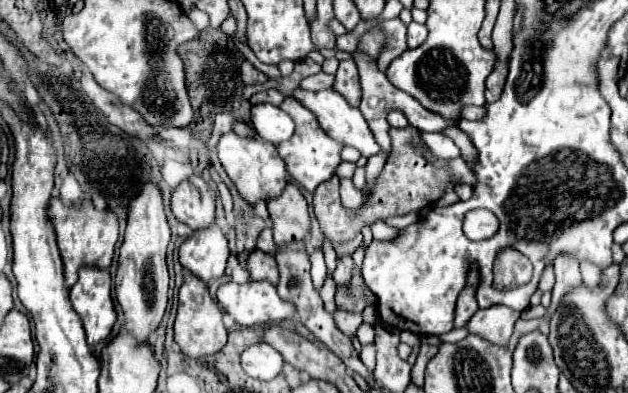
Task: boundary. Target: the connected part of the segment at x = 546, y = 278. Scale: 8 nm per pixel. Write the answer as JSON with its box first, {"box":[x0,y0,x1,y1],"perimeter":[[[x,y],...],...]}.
{"box":[539,265,555,291],"perimeter":[[[547,265],[547,267],[545,267],[545,271],[543,271],[543,275],[541,275],[541,281],[539,281],[539,289],[541,289],[541,291],[551,291],[551,289],[553,289],[553,285],[555,285],[553,267],[551,267],[551,265]]]}

